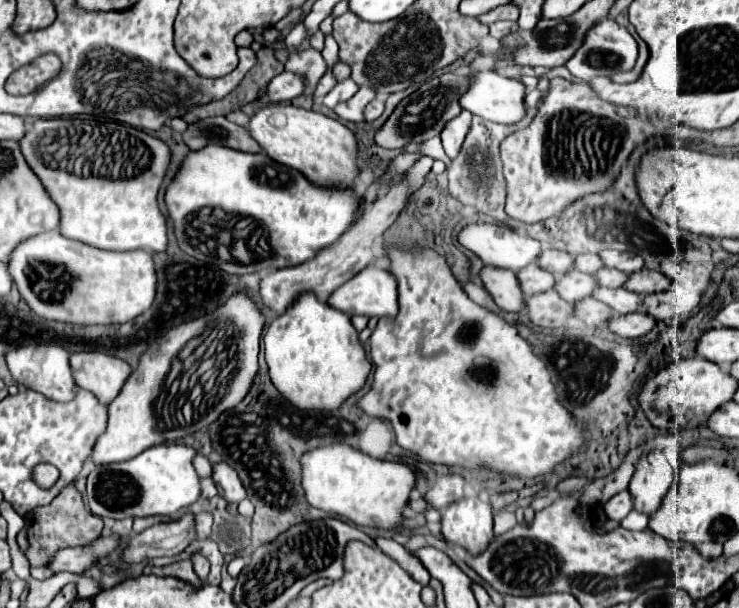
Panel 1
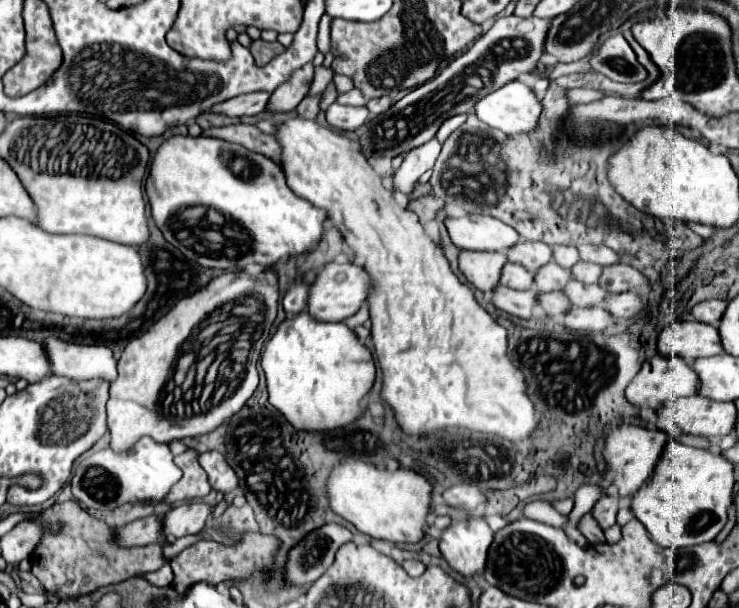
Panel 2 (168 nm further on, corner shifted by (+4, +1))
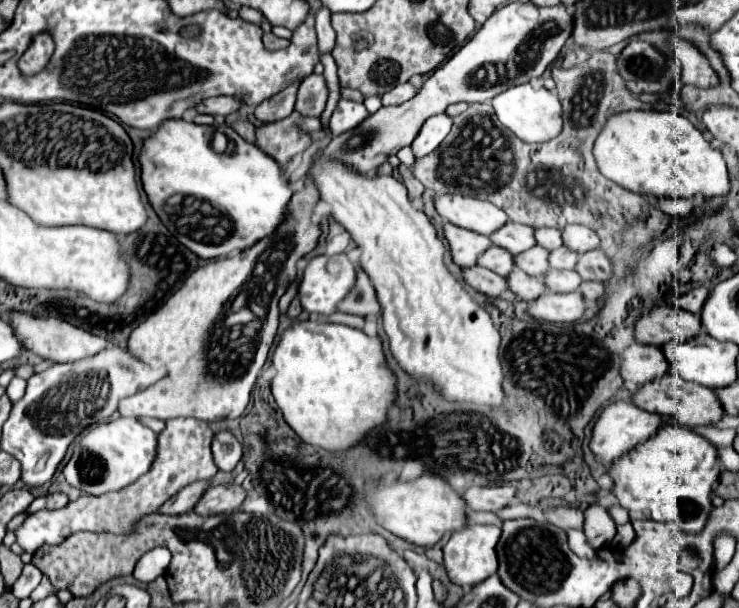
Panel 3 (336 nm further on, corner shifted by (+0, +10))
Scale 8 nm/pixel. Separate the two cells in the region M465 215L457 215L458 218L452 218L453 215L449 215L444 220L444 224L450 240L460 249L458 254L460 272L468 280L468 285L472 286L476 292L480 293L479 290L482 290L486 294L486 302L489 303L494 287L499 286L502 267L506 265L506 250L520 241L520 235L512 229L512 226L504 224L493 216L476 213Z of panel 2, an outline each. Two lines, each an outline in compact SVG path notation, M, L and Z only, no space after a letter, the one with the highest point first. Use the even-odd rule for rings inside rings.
M476 213L465 215L457 215L458 218L449 215L444 220L450 240L458 249L506 253L510 246L520 241L520 235L512 226L493 216Z
M460 249L458 268L476 292L486 294L486 302L491 301L495 286L499 286L502 267L506 265L507 256L503 251L476 251Z

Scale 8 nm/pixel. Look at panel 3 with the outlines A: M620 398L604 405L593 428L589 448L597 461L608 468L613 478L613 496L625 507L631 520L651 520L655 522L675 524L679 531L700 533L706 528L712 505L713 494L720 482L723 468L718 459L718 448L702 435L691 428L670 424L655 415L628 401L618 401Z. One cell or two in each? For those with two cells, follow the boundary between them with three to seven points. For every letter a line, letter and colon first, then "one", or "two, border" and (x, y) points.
A: two, border (666, 421), (650, 439), (620, 456), (609, 468)

